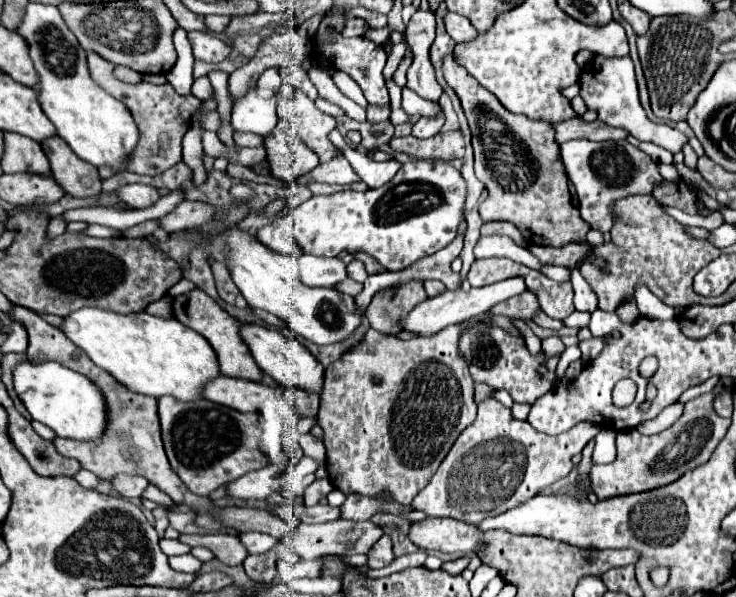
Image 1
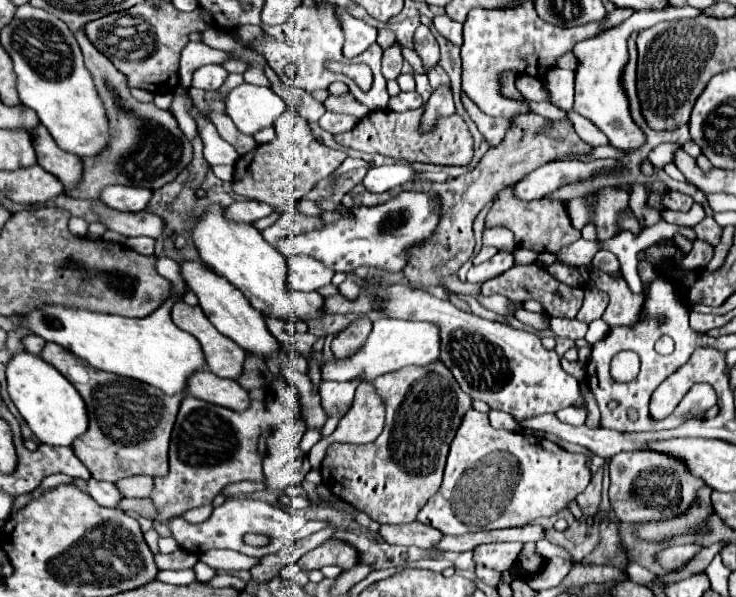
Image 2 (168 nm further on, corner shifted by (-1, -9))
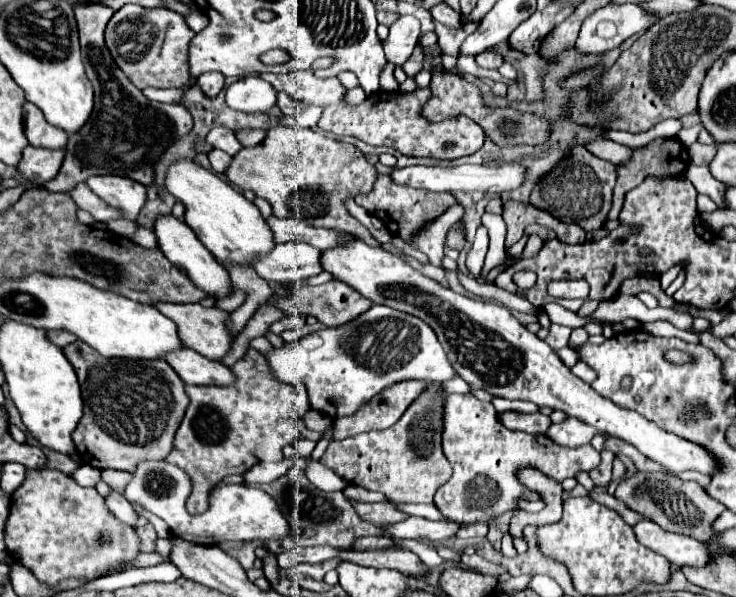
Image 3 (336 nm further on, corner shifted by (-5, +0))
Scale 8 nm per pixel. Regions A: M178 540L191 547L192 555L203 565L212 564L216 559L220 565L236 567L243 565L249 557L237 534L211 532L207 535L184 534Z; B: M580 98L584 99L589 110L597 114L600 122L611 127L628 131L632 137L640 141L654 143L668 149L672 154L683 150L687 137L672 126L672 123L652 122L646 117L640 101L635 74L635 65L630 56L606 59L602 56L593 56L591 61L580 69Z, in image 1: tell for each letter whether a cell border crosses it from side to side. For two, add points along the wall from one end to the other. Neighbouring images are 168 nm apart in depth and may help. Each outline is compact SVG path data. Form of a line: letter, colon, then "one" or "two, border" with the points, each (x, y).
A: two, border (191, 548), (196, 545), (207, 546), (215, 558)
B: one

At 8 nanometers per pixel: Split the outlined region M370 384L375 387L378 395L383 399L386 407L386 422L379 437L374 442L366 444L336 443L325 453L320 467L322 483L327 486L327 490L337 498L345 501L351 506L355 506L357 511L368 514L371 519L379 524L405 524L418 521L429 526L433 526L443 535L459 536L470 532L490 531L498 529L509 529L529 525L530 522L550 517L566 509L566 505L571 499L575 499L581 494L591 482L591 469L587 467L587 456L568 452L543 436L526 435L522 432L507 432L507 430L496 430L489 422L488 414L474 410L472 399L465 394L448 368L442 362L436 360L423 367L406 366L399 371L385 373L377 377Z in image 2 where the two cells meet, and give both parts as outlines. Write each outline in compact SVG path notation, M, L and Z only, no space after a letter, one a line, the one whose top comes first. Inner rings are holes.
M438 360L423 367L406 366L399 371L385 373L370 384L384 401L385 426L374 442L331 444L320 467L322 483L331 494L355 506L357 511L368 514L379 524L414 522L421 508L441 487L450 444L462 416L472 408L472 399L461 390L448 368Z
M471 408L462 416L450 444L441 487L421 508L416 521L433 526L443 535L453 536L526 526L541 517L554 516L566 509L569 501L587 488L591 477L585 454L568 452L541 433L526 435L496 430L491 426L487 413Z

